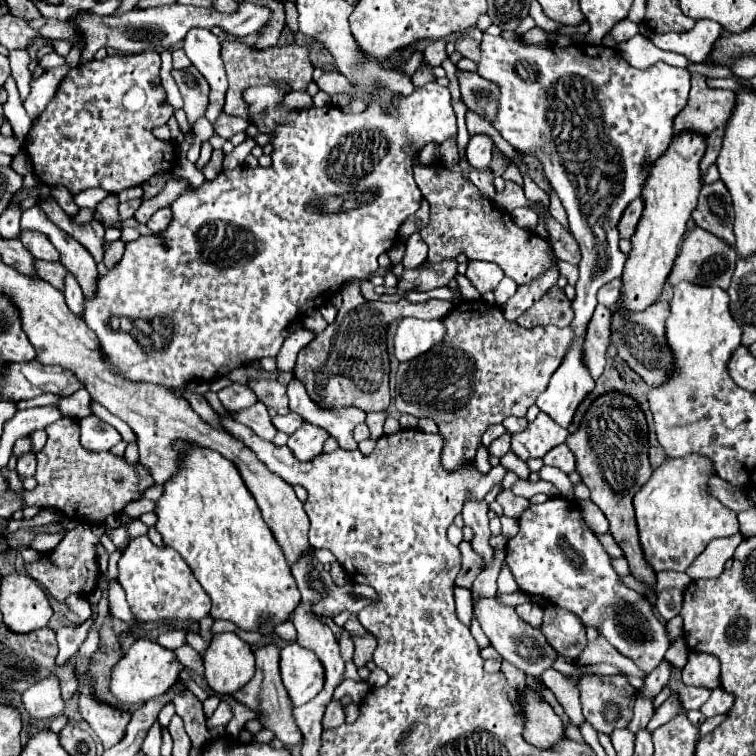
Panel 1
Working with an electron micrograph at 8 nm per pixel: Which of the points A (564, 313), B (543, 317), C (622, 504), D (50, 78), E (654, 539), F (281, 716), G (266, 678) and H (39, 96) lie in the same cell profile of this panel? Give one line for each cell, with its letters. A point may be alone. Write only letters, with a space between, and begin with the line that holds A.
A B
C
D H
E
F G

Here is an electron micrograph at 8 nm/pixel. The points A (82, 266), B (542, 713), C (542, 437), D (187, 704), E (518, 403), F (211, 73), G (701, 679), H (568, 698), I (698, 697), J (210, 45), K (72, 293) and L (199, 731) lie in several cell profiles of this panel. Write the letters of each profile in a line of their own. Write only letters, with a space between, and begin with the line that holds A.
A
B
C
D L
E
F J
G
H
I
K

